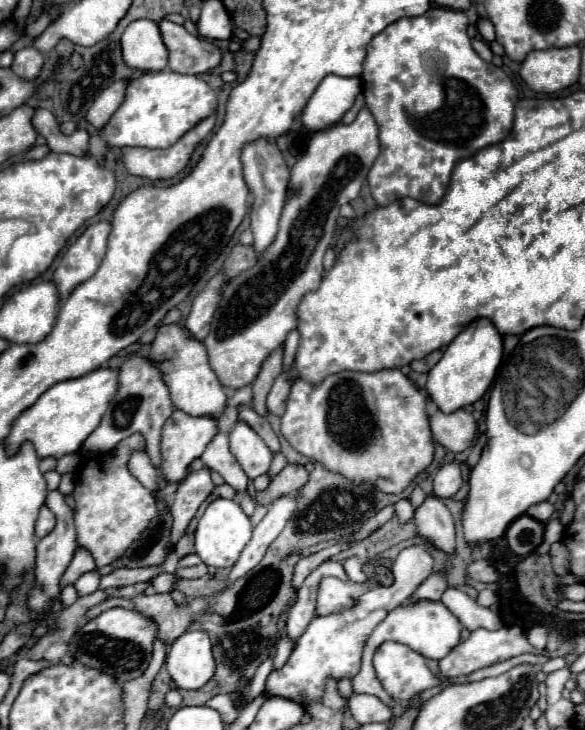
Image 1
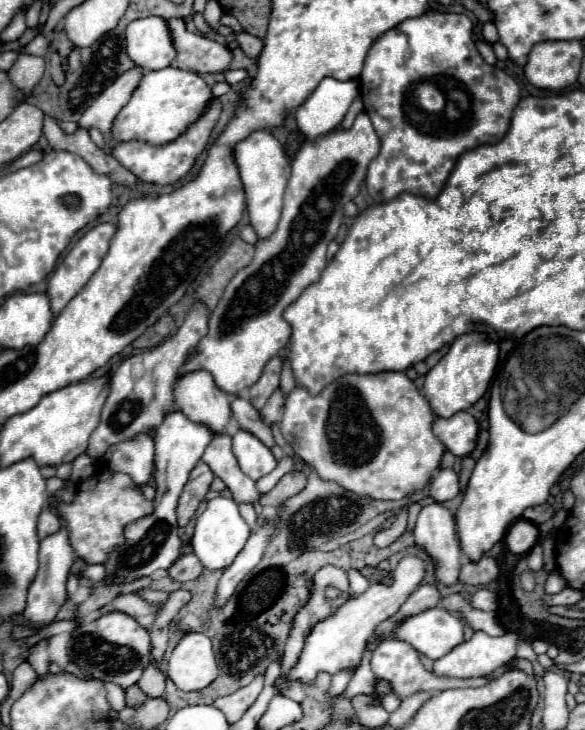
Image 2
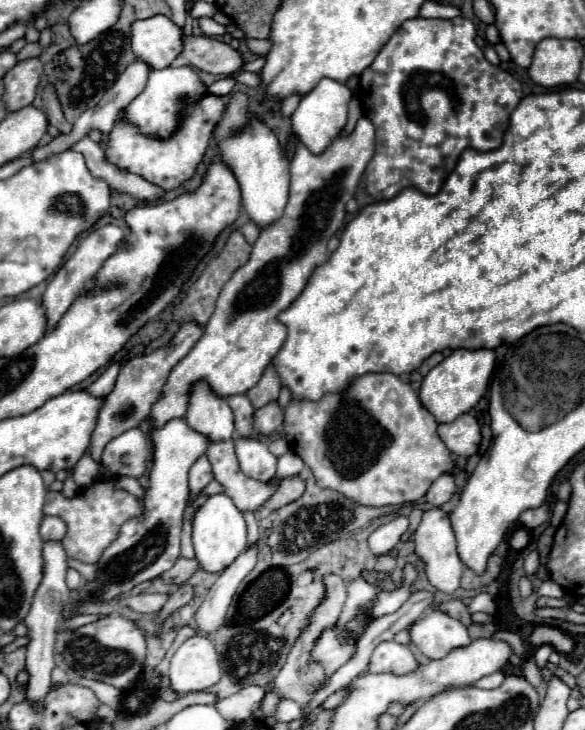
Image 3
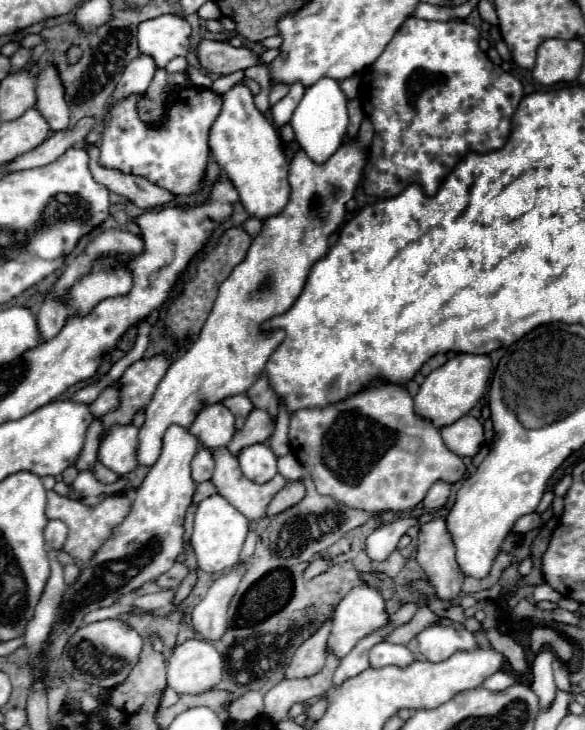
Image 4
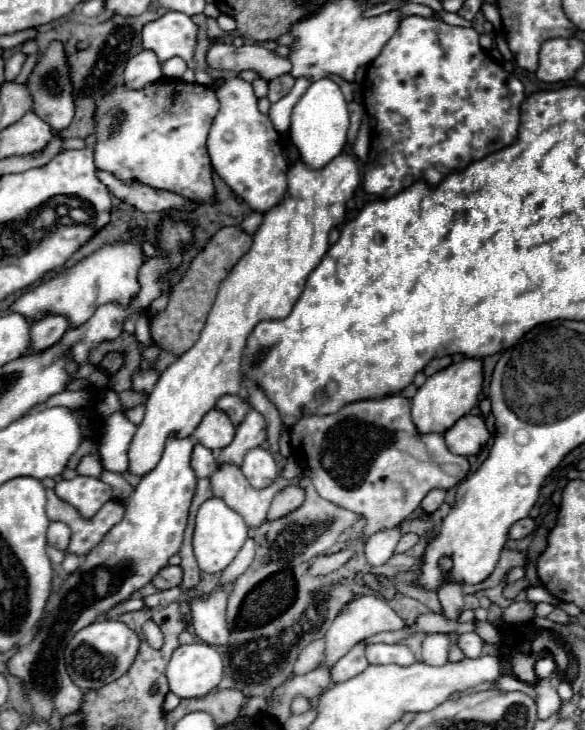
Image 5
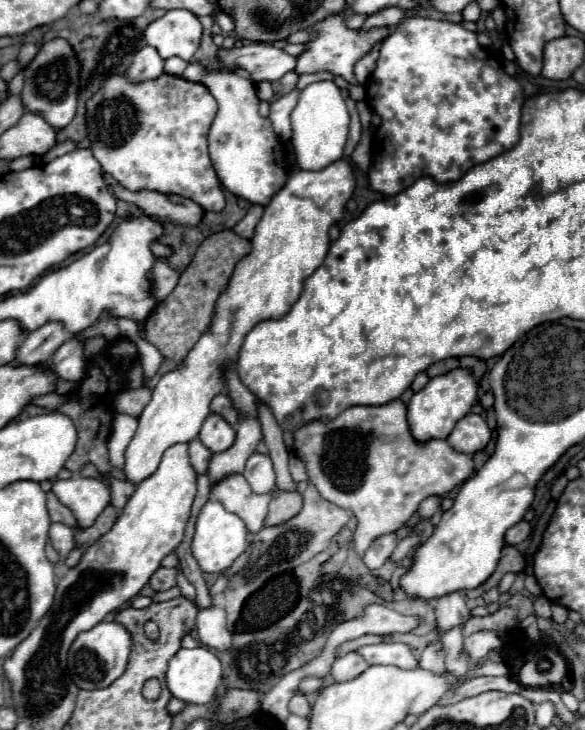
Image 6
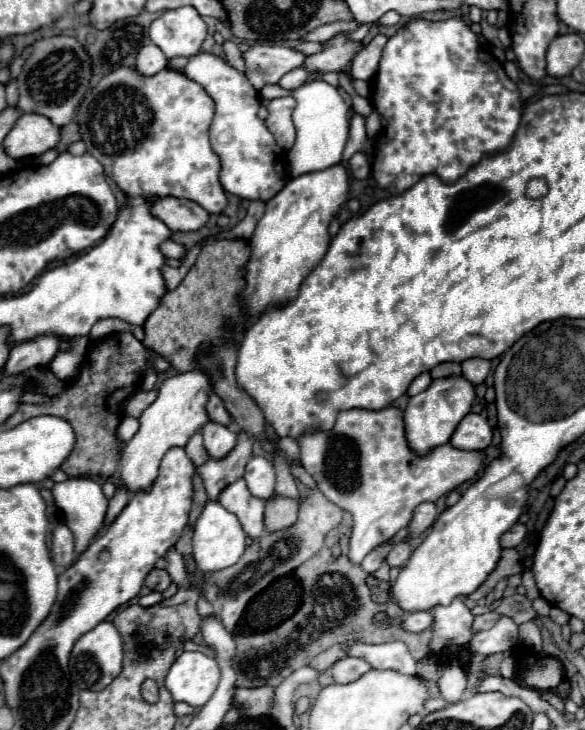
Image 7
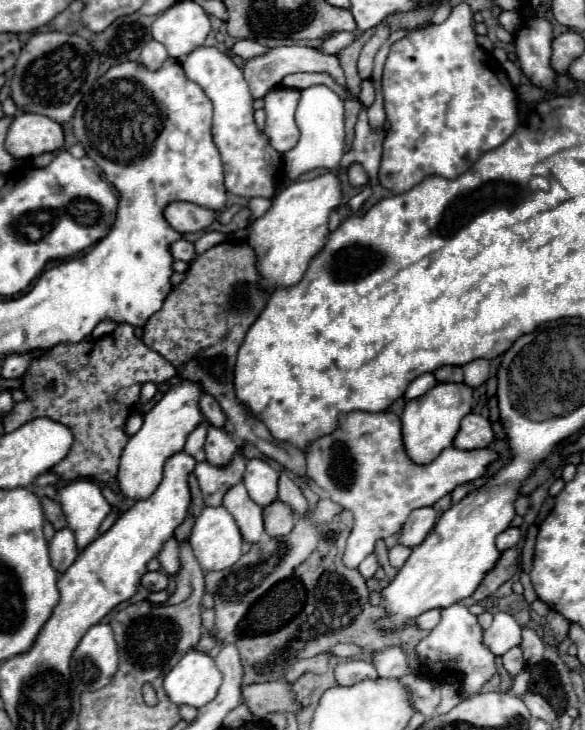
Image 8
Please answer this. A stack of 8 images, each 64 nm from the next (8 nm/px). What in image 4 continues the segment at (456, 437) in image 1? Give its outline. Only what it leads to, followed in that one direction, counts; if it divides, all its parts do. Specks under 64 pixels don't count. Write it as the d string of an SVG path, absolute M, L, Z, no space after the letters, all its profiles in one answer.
M466 414L460 420L456 420L450 426L440 428L444 444L448 446L448 450L452 450L458 456L474 456L478 454L482 442L484 442L484 428L482 424Z

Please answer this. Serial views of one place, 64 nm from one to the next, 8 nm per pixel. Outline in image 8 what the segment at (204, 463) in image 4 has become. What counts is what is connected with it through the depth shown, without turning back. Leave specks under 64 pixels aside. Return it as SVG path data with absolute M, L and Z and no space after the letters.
M200 424L186 440L186 446L184 446L184 452L188 452L196 462L204 462L206 460L206 454L204 454L204 436L206 436L206 430L208 430L208 424Z

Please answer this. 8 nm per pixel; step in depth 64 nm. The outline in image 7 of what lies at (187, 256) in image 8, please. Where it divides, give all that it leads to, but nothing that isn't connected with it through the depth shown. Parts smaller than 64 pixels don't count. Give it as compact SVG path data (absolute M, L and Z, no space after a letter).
M172 240L162 242L162 244L160 244L160 252L162 252L166 258L174 258L174 260L178 260L178 258L184 256L184 248L182 248L180 244L172 242Z

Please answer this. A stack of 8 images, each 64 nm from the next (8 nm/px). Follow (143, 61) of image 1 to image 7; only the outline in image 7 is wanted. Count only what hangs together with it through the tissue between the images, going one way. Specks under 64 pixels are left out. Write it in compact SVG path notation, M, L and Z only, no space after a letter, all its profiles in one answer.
M192 6L166 10L160 18L150 24L150 40L166 54L174 56L196 56L206 38L206 24Z

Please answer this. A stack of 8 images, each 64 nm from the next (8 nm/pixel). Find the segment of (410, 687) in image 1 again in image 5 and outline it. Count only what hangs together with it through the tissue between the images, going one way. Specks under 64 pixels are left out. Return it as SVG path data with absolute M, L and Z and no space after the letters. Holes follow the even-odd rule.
M370 644L366 656L370 664L414 664L414 654L404 644ZM504 674L498 680L494 680L494 688L496 690L520 690L520 692L528 692L532 698L536 698L532 684L526 684L526 682L518 680L516 676L510 676L510 674Z

